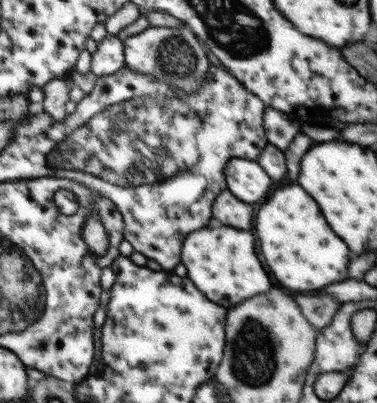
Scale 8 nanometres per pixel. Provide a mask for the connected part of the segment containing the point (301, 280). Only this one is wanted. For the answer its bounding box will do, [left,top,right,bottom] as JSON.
[255,186,349,290]

